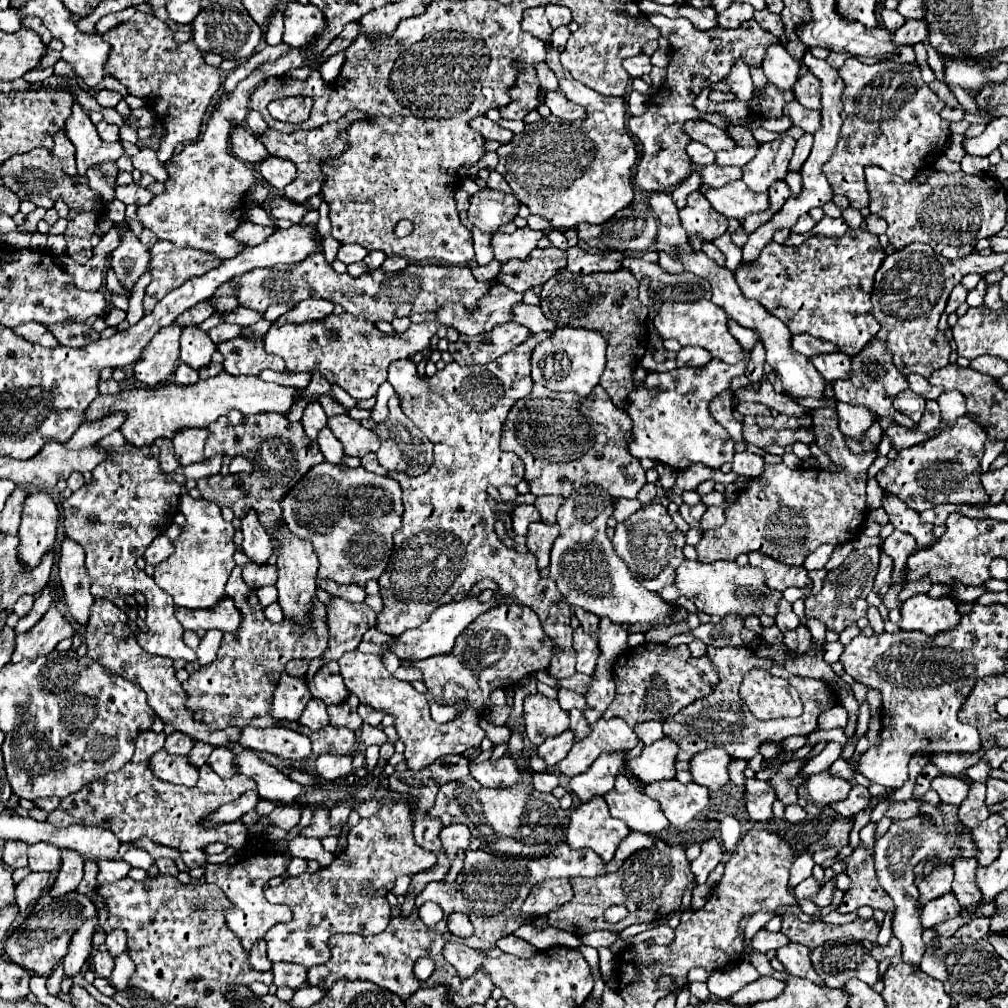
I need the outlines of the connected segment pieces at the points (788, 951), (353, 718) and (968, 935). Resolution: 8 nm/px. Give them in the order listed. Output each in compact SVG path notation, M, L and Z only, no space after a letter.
M789 942L787 946L779 948L777 950L777 958L783 962L783 966L795 974L795 976L801 976L801 978L807 978L811 982L819 982L821 986L825 984L819 974L813 970L813 964L811 964L811 958L809 958L811 950L807 950L807 946L803 944L797 944L797 942Z
M349 694L347 702L341 702L337 706L329 706L329 716L331 716L331 726L345 726L349 730L359 730L363 724L361 716L357 714L359 698Z
M973 918L971 922L963 924L953 936L959 940L975 940L975 938L983 938L987 934L989 934L987 918Z

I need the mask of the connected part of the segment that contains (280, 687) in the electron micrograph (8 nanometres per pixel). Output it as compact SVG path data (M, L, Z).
M281 674L281 680L277 682L269 710L273 718L293 722L293 720L299 720L309 700L311 700L311 692L307 690L307 684L303 682L303 678Z

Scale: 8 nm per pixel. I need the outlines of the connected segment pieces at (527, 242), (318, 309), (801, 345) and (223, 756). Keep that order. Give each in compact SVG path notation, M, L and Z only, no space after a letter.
M529 226L517 228L513 234L493 234L491 246L495 250L495 258L499 262L509 262L515 258L529 258L531 250L537 248L539 240L547 236L545 230L531 230Z
M303 300L297 306L293 306L287 314L279 316L273 326L285 326L285 324L299 324L299 322L309 322L309 320L319 320L325 318L333 312L333 302L329 300Z
M793 334L791 338L791 348L795 354L803 354L807 358L815 356L815 354L823 354L823 352L835 352L835 344L827 342L827 340L819 340L813 338L811 334Z
M215 748L213 754L209 756L207 764L209 764L221 778L233 778L233 776L239 774L239 770L237 770L237 766L233 764L233 760L235 760L235 754L233 754L231 750L219 750L219 748Z

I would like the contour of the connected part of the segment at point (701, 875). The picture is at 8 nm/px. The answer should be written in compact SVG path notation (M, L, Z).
M709 838L701 844L701 856L691 862L691 870L697 876L697 884L705 884L709 872L723 860L723 848L717 838Z

